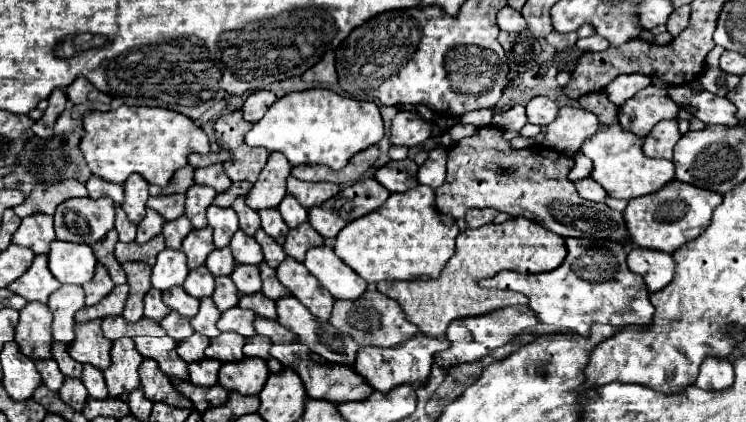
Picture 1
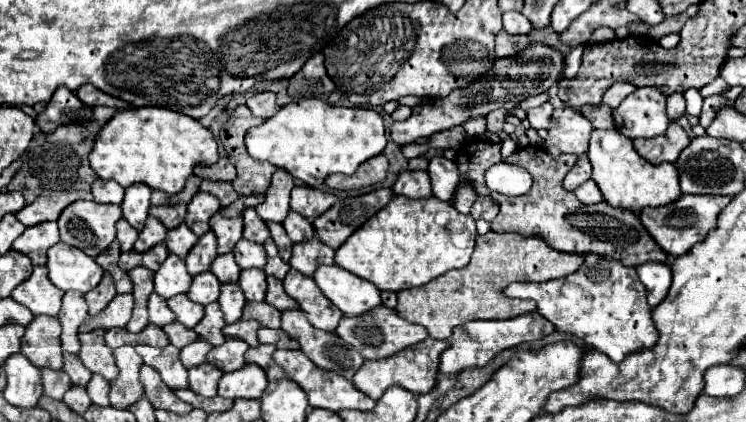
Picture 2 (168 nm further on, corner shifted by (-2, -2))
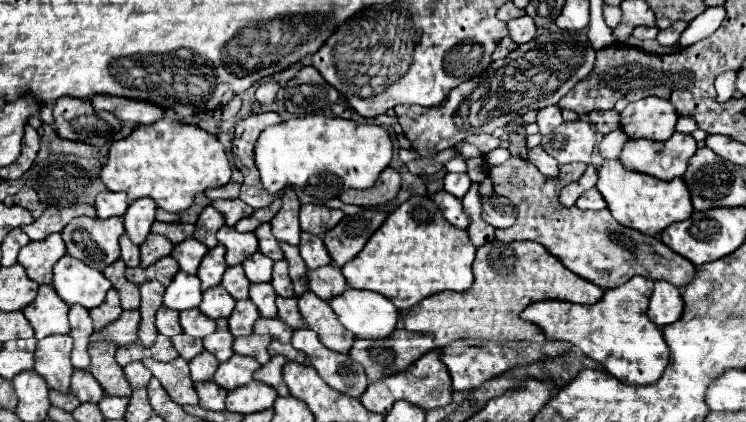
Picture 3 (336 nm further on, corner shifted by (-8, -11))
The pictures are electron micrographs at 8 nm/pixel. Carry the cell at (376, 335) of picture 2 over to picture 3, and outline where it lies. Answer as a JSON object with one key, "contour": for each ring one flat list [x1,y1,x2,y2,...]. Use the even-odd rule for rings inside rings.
{"contour":[[397,330,397,332,391,332,391,336,387,336,385,340,355,338,355,344,351,346,349,356,355,362,359,362,365,368,367,378,371,382,375,382,375,380,379,380,383,376,407,370,419,356,423,356,423,354,427,354,431,350,435,350,435,344,433,344,433,338,429,334,417,334,417,332,409,332,409,330]]}

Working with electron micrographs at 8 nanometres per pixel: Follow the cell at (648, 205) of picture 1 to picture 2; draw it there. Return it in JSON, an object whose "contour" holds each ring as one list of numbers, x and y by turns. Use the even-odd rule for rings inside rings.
{"contour":[[681,195,673,207,649,207,649,211,641,211,641,223,651,231,653,239,659,243,659,247,671,255,679,257,685,255,693,245,705,241,709,231,717,227,717,215,729,205,729,197,717,197,717,195]]}

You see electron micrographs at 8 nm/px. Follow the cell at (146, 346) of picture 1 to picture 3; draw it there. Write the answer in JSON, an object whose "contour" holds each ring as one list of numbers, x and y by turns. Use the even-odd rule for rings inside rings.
{"contour":[[175,358,171,362,159,360,143,360,143,364,153,372,153,376,167,390,171,400,177,404,197,404,197,392,189,378,189,368,183,358]]}

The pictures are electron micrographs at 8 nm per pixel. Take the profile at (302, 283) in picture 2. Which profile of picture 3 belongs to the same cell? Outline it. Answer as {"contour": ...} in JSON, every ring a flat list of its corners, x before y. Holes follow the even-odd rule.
{"contour":[[311,290,303,296,297,296,297,302,301,316,305,318,307,326,319,334,319,340,327,348,347,354,353,346,355,336,351,336,351,332,347,332,347,328,339,324,339,318,335,316,329,302,319,300,319,296,315,296,315,292]]}

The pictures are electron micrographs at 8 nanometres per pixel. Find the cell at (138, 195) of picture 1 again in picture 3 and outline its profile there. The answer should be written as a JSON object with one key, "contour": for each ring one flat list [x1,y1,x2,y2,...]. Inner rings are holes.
{"contour":[[139,198,131,202,131,206,127,208,123,216,125,232,135,244,141,244,147,238,151,224,155,222,155,210,157,210,157,204,151,198]]}

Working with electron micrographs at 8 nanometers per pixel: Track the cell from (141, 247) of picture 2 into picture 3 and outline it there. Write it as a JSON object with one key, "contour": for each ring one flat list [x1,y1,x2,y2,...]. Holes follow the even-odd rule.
{"contour":[[151,232,151,234,147,236,147,240,145,240,139,248,141,248,141,264,143,264,143,266,151,266,151,264,155,264,159,258,169,256,171,250,173,250,173,244,171,244,165,236,159,236,159,234]]}

